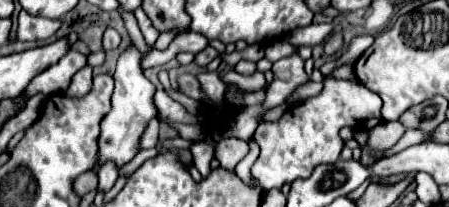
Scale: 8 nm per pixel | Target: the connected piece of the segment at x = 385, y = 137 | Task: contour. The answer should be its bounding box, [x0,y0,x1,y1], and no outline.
[359,121,405,166]

